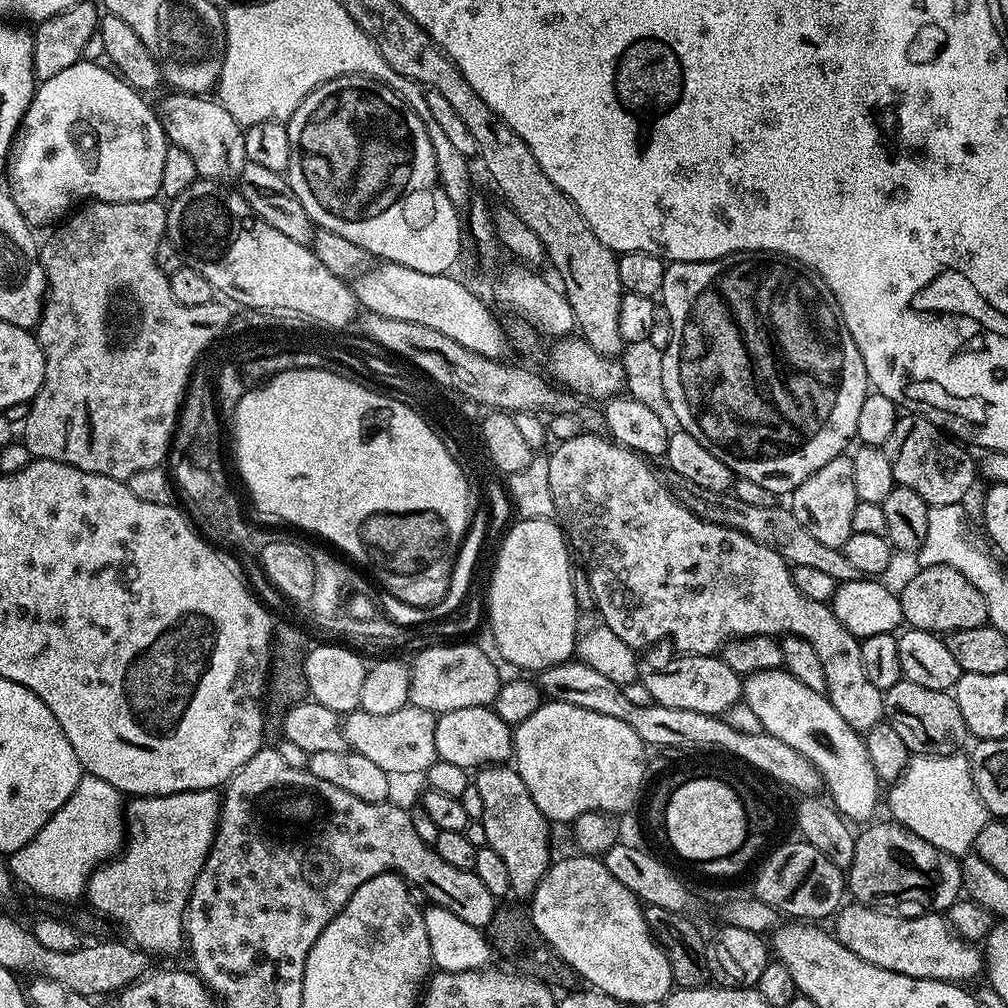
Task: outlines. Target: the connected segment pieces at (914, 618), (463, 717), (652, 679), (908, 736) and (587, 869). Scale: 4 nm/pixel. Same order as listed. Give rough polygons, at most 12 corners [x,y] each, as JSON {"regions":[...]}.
{"regions":[[[941,564],[898,593],[904,624],[937,634],[989,623],[982,594]],[[491,707],[436,716],[439,759],[467,770],[511,761]],[[680,654],[643,677],[655,703],[723,716],[745,695],[727,659]],[[901,679],[884,720],[909,753],[951,756],[970,733],[952,692]],[[592,854],[530,897],[540,939],[621,1005],[659,1005],[670,962]]]}

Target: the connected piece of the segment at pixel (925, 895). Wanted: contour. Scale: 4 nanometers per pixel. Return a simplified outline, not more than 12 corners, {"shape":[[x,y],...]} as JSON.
{"shape":[[895,822],[856,838],[846,888],[865,908],[944,914],[962,864]]}

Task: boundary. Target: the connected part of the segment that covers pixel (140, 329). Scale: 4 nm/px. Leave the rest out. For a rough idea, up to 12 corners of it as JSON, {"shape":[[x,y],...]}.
{"shape":[[159,199],[39,245],[35,459],[169,459],[221,307],[178,302]]}

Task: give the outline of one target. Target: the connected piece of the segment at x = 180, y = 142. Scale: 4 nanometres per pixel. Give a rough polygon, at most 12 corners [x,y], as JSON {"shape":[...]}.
{"shape":[[172,94],[162,123],[194,158],[223,181],[244,160],[245,129],[219,99]]}

